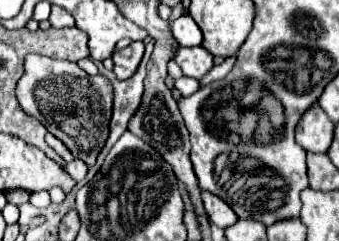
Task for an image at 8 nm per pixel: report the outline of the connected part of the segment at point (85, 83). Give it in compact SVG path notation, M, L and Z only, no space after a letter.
M28 54L24 76L18 80L16 96L24 112L38 118L50 134L54 134L74 158L94 166L106 138L112 118L112 84L104 76L88 76L74 62L54 60L42 54Z

